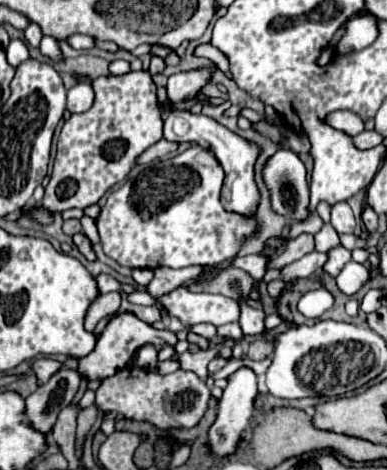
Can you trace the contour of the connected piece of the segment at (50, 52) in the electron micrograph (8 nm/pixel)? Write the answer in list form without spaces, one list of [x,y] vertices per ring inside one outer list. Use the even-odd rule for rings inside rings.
[[[44,36],[44,38],[42,38],[42,42],[40,42],[40,52],[42,52],[42,56],[46,56],[46,58],[50,58],[50,60],[54,60],[54,62],[62,62],[62,60],[64,60],[64,56],[62,56],[62,52],[60,52],[58,40],[52,38],[52,36]]]

